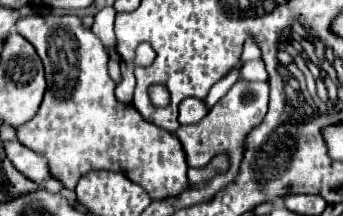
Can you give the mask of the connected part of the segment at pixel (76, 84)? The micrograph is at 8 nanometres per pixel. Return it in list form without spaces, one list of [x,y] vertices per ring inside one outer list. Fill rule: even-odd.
[[[27,16],[17,22],[17,32],[25,36],[37,50],[47,78],[43,102],[37,114],[21,128],[17,128],[17,140],[29,150],[47,158],[49,172],[55,180],[59,180],[65,188],[75,190],[81,176],[85,176],[91,170],[119,172],[125,174],[131,182],[145,188],[151,200],[175,198],[193,188],[193,184],[187,178],[187,162],[179,138],[167,130],[161,130],[159,126],[153,126],[151,122],[145,122],[133,104],[123,104],[115,98],[115,82],[107,72],[109,56],[103,50],[97,36],[89,28],[83,28],[77,16]]]

